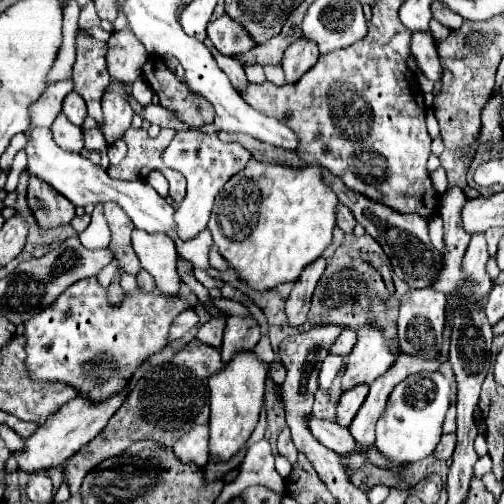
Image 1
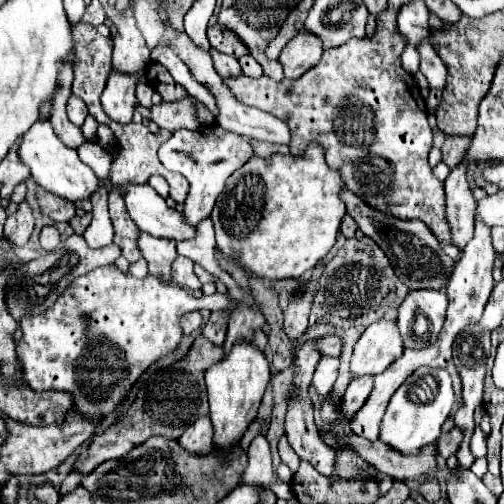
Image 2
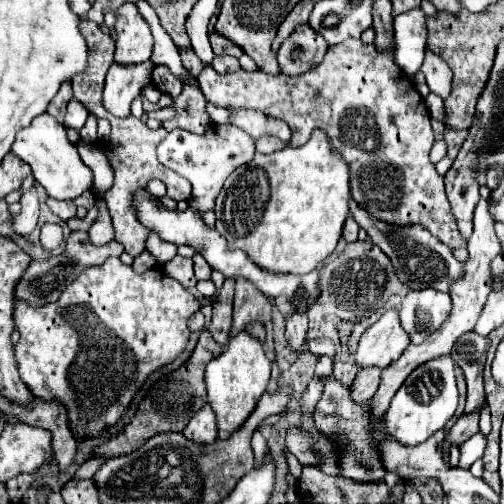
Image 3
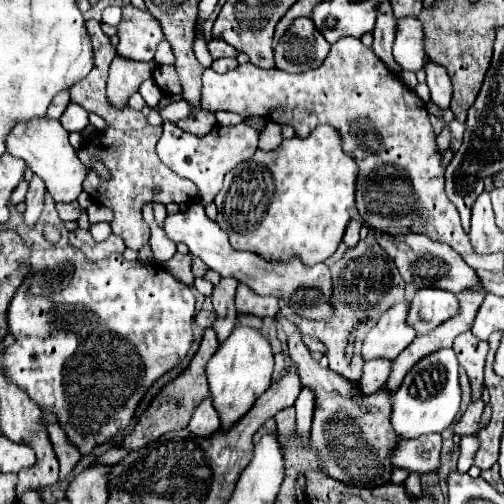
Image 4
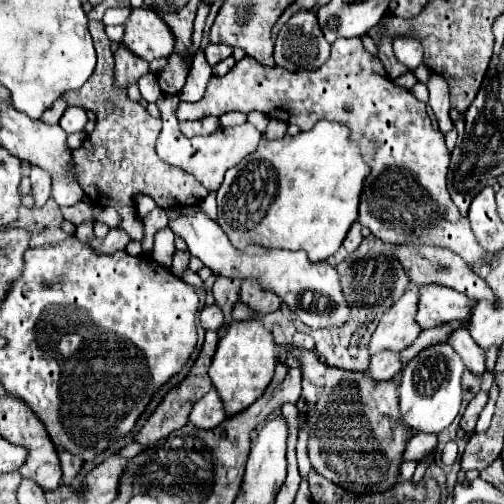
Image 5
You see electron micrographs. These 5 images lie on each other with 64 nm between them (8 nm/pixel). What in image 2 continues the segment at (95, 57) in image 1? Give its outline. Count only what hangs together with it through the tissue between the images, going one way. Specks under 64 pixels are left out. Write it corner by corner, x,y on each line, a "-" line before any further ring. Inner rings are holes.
76,24
72,30
72,36
76,40
76,64
74,64
74,84
72,84
72,94
80,96
86,106
88,112
96,118
96,122
106,124
108,116
100,106
100,84
106,84
110,70
112,70
112,40
104,38
96,32
96,28
92,24

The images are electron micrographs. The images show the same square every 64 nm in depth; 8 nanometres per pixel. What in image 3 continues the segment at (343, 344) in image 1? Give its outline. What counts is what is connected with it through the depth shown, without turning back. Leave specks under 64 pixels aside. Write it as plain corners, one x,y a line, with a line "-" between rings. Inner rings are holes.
316,338
308,342
308,350
316,356
336,356
336,346
328,338

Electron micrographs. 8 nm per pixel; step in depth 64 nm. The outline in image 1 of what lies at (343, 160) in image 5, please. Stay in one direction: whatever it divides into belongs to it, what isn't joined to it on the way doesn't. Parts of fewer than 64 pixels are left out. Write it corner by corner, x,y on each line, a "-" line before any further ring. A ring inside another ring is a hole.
254,158
248,166
232,176
228,184
220,190
216,198
208,230
214,244
218,246
222,258
230,264
236,276
258,292
276,288
278,284
296,282
300,272
322,256
324,248
332,242
332,228
336,226
336,206
338,198
328,184
324,184
320,166
312,164
308,168
288,168
280,164
256,162

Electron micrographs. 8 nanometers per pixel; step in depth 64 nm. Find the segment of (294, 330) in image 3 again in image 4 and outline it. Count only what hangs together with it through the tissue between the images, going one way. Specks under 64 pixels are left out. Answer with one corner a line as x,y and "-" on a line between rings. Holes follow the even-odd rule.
294,330
288,336
288,350
292,360
298,364
298,374
302,378
302,386
312,388
316,394
316,408
314,408
314,420
312,420
312,448
318,456
318,460
324,466
324,472
330,474
334,480
340,480
350,486
382,486
390,482
390,456
398,444
398,436
392,430
390,424
390,412
392,412
392,396
386,390
378,390
376,394
362,394
358,392
358,384
352,384
350,380
342,378
336,372
330,372
328,368
320,368
316,360
312,360
308,348
302,342
302,332

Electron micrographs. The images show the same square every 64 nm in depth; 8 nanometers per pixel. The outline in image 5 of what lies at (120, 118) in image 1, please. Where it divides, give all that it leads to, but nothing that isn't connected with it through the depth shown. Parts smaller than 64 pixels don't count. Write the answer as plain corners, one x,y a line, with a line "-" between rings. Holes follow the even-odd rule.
120,46
114,52
114,64
116,64
116,86
118,88
128,88
130,84
136,84
140,76
150,72
150,64
132,52
126,52
124,46

